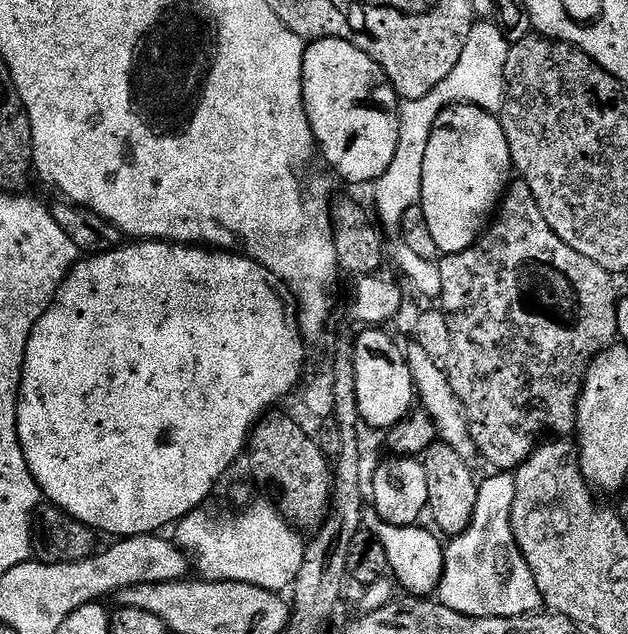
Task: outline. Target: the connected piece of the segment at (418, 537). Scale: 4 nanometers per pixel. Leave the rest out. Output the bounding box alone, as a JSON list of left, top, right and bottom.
[358,423,445,598]

